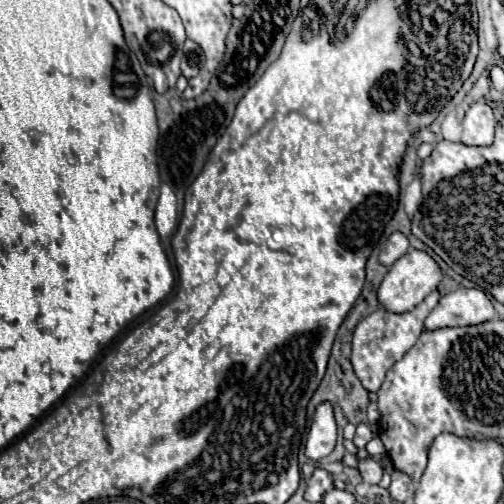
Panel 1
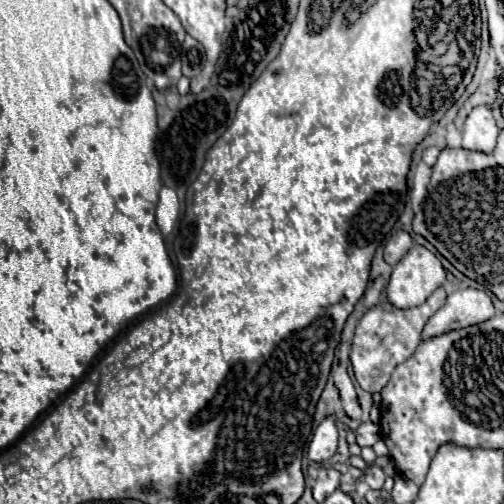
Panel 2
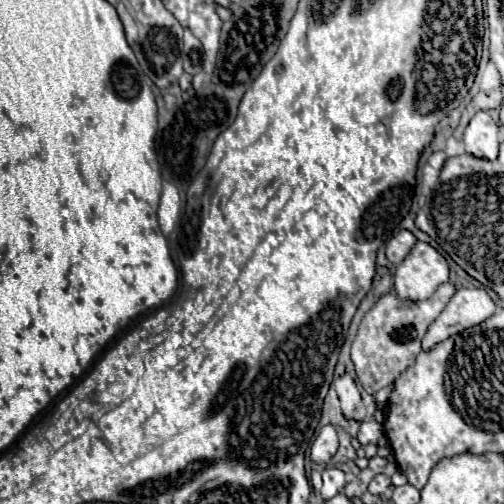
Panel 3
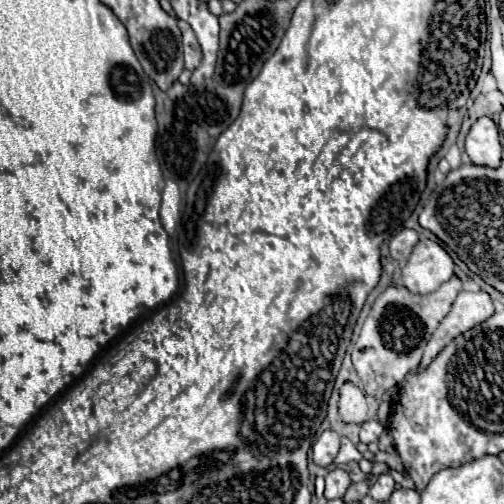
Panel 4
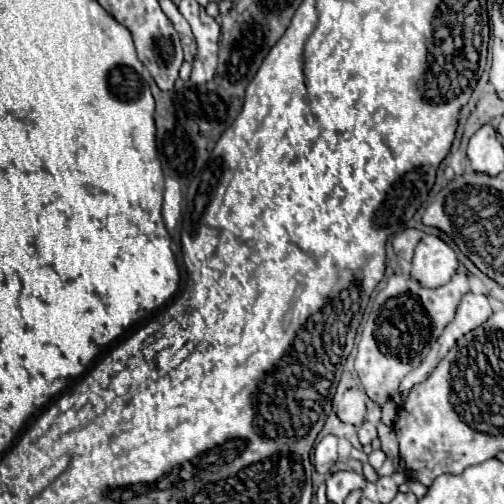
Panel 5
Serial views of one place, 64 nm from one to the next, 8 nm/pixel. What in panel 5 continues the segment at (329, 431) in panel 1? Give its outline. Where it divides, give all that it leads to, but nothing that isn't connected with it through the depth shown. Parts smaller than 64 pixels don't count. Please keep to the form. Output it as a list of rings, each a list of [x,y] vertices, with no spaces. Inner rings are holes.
[[[324,436],[316,444],[316,448],[314,448],[314,466],[320,474],[330,474],[332,466],[336,464],[336,446],[338,446],[336,436]]]

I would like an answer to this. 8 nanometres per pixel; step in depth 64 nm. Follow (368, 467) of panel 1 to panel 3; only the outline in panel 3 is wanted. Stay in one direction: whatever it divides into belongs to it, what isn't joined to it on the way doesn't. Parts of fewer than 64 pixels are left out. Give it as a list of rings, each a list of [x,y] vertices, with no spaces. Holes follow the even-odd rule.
[[[378,474],[378,476],[370,482],[368,492],[374,494],[374,496],[382,496],[390,486],[392,486],[392,480],[390,480],[388,476],[384,476],[384,474]]]

